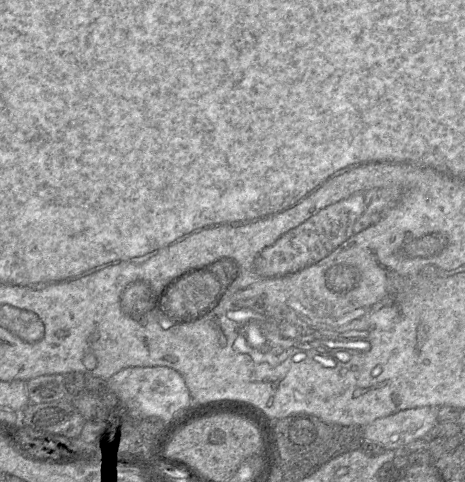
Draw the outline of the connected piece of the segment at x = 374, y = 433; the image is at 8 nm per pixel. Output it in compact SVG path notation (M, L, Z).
M423 406L378 418L363 427L363 435L382 445L385 450L403 450L437 424L439 408L440 406Z

